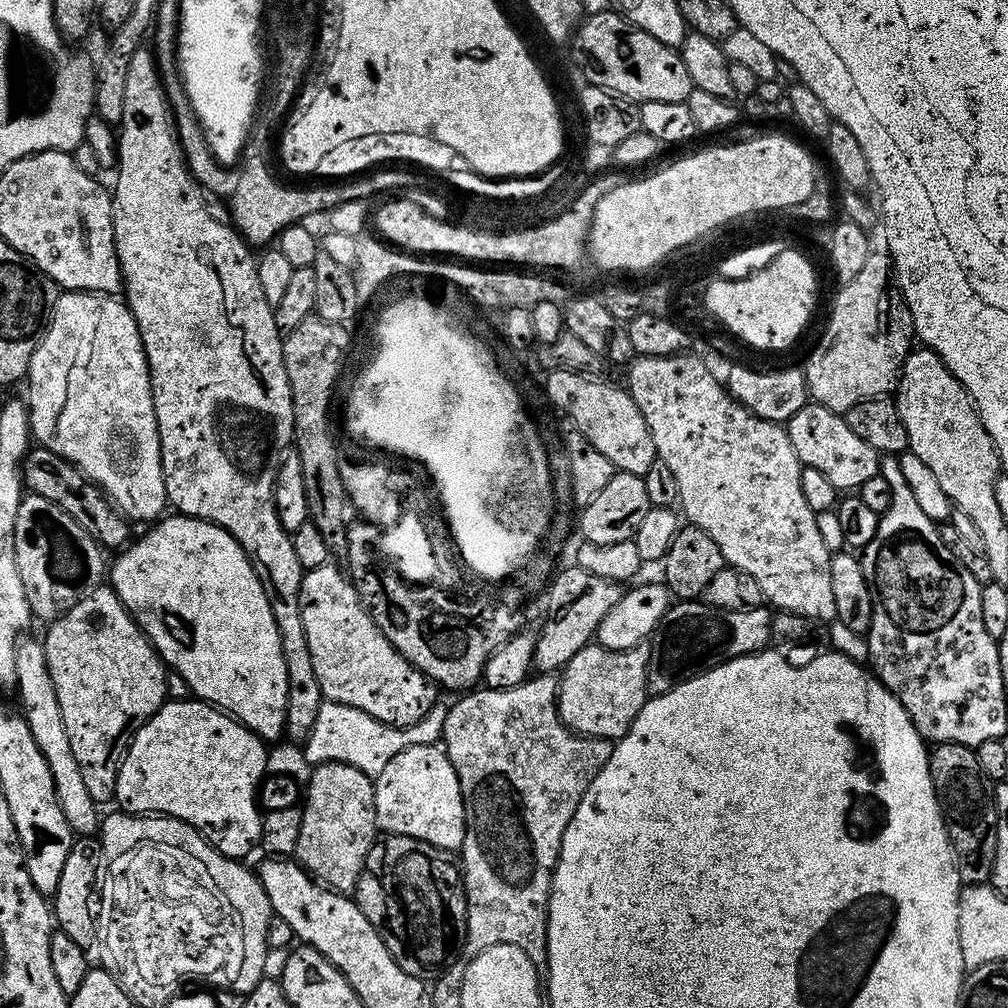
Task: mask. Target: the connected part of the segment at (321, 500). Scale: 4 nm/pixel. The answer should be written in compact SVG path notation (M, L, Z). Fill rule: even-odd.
M309 318L306 322L298 322L298 326L283 337L286 378L290 382L294 406L294 447L302 462L302 482L306 482L308 519L322 536L322 542L332 558L347 557L349 521L354 515L351 498L339 478L336 444L332 441L332 428L328 425L328 403L332 400L336 375L348 352L348 330L343 324Z

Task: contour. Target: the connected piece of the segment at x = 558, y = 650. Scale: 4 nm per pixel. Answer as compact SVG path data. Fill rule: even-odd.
M564 566L560 569L554 598L546 606L544 625L537 640L534 664L544 674L563 669L570 658L578 654L578 650L586 647L600 629L602 618L610 614L614 602L618 602L618 598L622 598L625 593L625 589L615 580L598 578L598 574L590 574L579 566L571 567Z

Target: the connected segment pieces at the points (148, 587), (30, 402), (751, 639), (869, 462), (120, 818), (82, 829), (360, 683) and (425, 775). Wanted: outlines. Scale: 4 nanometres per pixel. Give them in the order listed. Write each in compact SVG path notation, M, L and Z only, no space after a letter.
M179 514L165 515L157 519L151 525L152 528L145 536L140 536L116 561L110 564L110 587L115 592L117 598L122 601L124 607L128 609L136 624L144 631L148 641L160 654L161 660L171 671L177 672L186 680L191 688L191 695L202 701L207 701L216 708L223 710L227 714L244 724L256 736L265 742L276 740L279 736L285 735L284 723L286 722L286 706L288 705L288 675L286 674L286 658L282 650L282 638L276 625L276 619L272 613L272 607L268 601L266 590L262 582L256 577L256 572L252 568L252 561L242 550L242 546L225 529L217 524L212 524L209 520L199 520L197 516L182 516Z
M64 290L57 295L52 315L34 350L34 358L30 358L26 377L28 422L31 435L35 439L37 436L43 447L69 460L125 517L152 522L168 504L158 422L140 327L127 303L116 299L120 298L75 290Z
M699 599L673 603L650 637L650 662L646 666L649 693L661 696L727 660L765 651L772 638L773 615L773 609L768 606L750 610L726 610Z
M815 402L805 403L803 408L786 421L788 437L805 468L822 470L837 490L859 490L862 482L874 478L880 471L880 456L844 420L843 415L831 412L826 406Z
M115 810L108 817L103 817L102 823L98 828L98 839L100 842L100 851L103 854L103 863L105 865L113 861L115 855L121 855L125 849L125 846L136 843L136 840L158 840L165 843L171 843L173 846L179 846L181 850L190 850L194 857L197 857L199 861L204 861L208 865L208 871L215 877L216 883L220 884L221 888L224 888L224 892L228 893L228 898L232 902L232 906L236 908L236 912L240 912L242 920L244 920L244 926L242 926L242 938L236 946L236 950L228 952L228 954L196 954L194 948L196 946L174 946L174 940L170 942L170 939L155 938L154 950L148 948L144 952L152 952L152 964L164 964L164 970L170 970L168 976L164 978L173 978L174 974L180 974L185 978L191 978L191 976L197 976L200 980L209 980L212 984L217 984L220 988L229 988L232 992L240 992L239 994L247 994L254 990L254 986L258 986L258 982L265 979L266 972L264 972L264 963L268 960L270 955L270 949L266 942L266 926L268 925L268 919L274 915L270 902L266 898L266 890L260 885L260 877L255 871L252 872L248 868L243 868L239 859L232 859L228 856L224 856L216 848L212 847L204 837L195 830L186 821L178 820L172 816L161 814L149 814L149 815L133 815L123 810Z
M17 643L14 670L16 671L15 691L20 691L20 708L26 726L38 746L42 750L42 758L50 766L50 774L54 778L54 790L58 798L58 806L62 806L62 814L72 827L73 833L80 838L88 838L97 831L98 806L86 791L82 782L82 770L78 770L78 761L74 758L74 750L70 750L70 738L66 738L66 726L62 722L62 709L58 706L58 694L54 694L54 682L50 682L50 670L46 666L46 654L43 643Z
M329 562L305 571L304 581L300 583L300 613L306 642L310 646L310 662L314 662L314 674L318 678L320 695L325 701L333 700L346 706L354 706L375 720L395 728L414 726L437 703L437 685L423 676L378 630L376 620L361 604L355 586L343 571L339 572Z
M439 743L410 746L394 754L394 758L390 758L390 762L386 762L386 766L382 766L382 770L374 777L374 783L376 827L381 833L418 838L422 842L430 842L441 850L463 849L464 799L460 793L460 779L448 760L447 751Z

